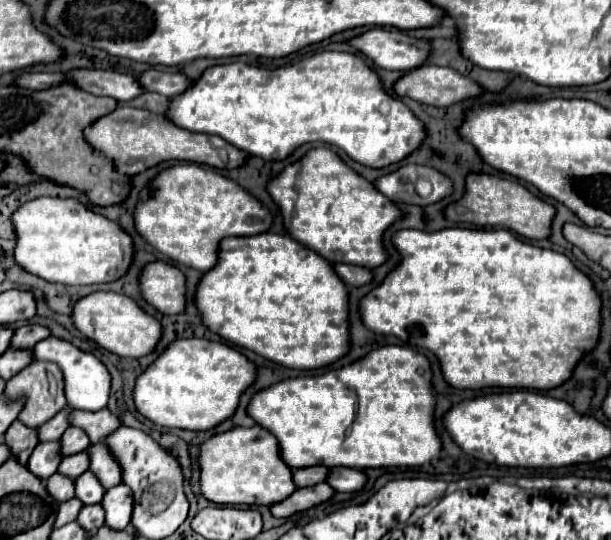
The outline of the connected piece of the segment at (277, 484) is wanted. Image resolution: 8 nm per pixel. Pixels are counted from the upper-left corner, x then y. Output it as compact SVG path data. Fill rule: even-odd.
M261 426L233 428L201 446L201 492L215 504L271 506L295 492L291 468L279 456L279 442Z

